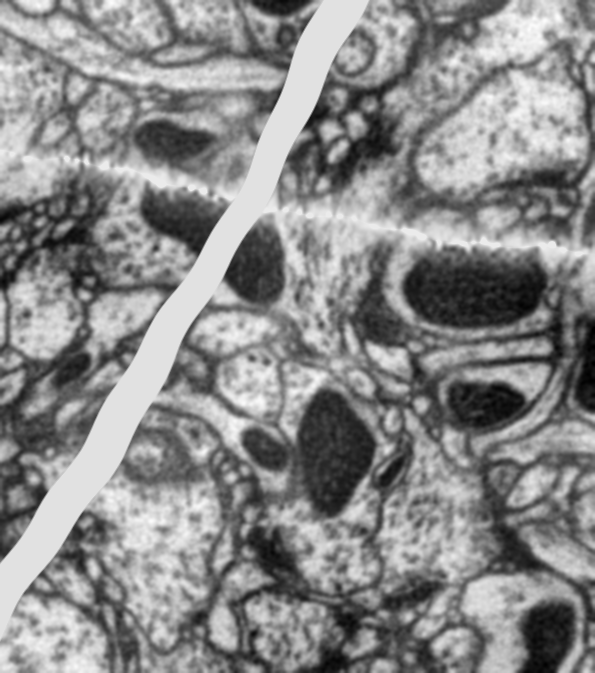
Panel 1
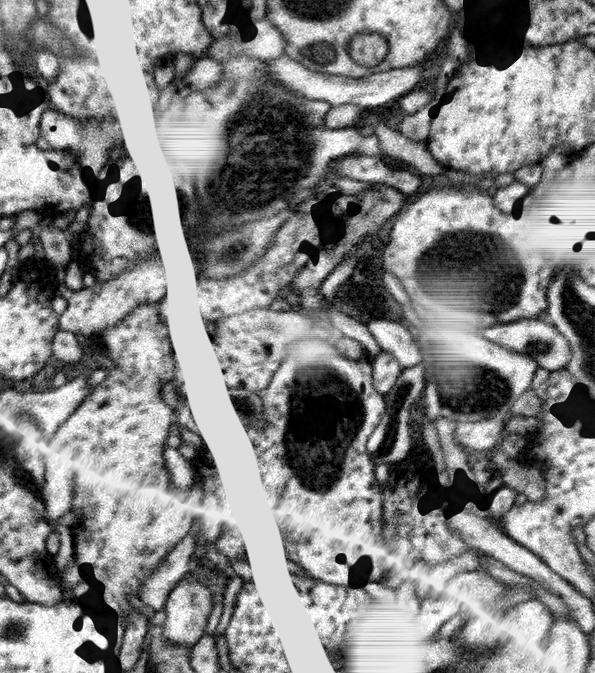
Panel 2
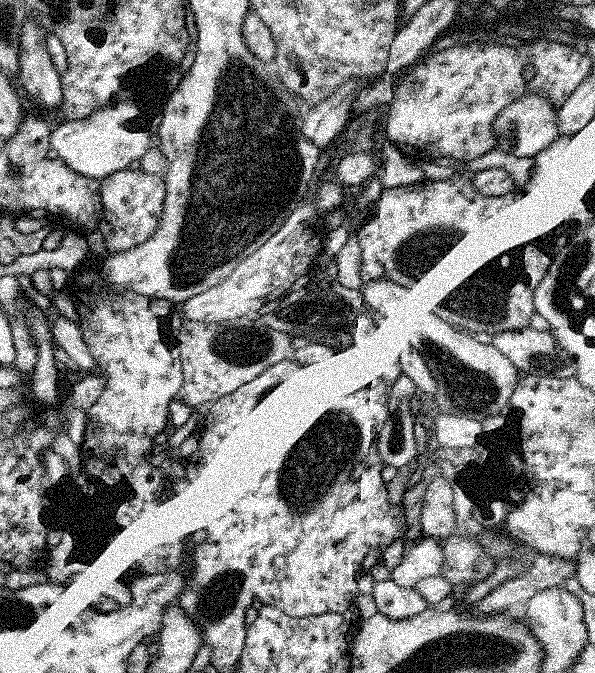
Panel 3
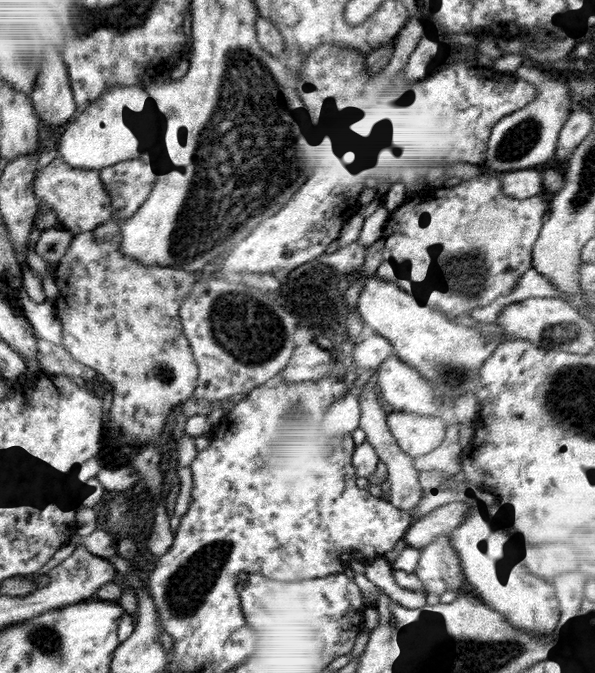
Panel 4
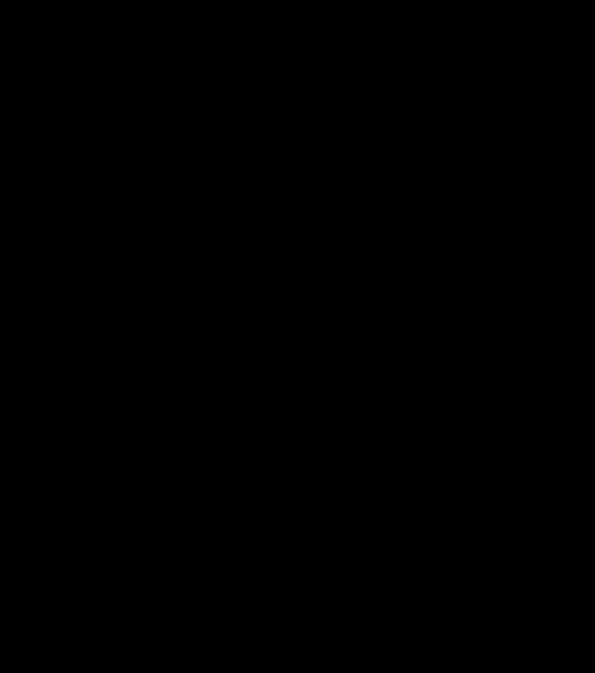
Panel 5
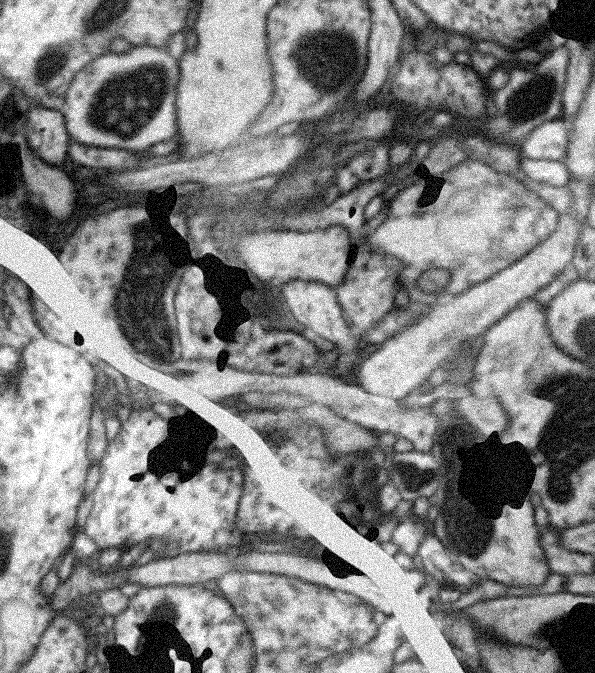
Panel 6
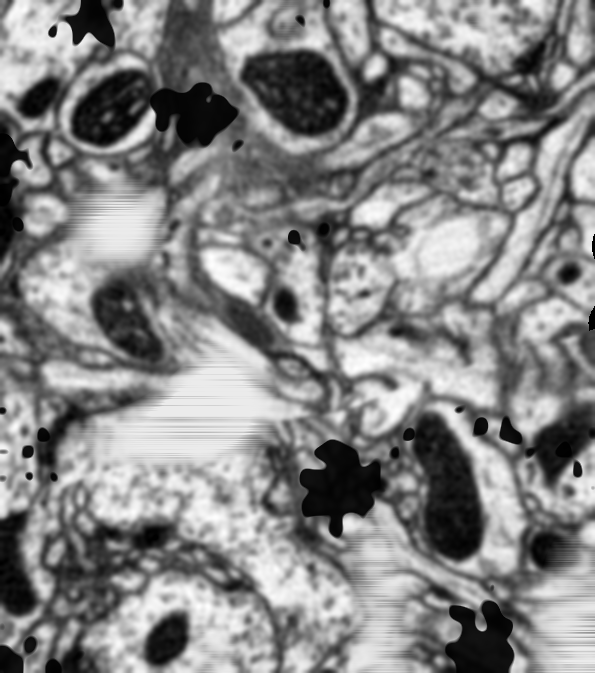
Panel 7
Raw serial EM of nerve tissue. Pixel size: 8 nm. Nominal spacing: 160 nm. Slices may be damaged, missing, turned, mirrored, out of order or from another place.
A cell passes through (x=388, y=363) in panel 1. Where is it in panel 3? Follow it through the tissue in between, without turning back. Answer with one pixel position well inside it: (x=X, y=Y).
(x=412, y=363)

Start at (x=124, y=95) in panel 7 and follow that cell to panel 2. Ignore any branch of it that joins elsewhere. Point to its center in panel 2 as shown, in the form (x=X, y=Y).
(x=88, y=140)

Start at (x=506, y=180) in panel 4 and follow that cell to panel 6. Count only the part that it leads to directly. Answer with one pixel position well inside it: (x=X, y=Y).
(x=552, y=173)

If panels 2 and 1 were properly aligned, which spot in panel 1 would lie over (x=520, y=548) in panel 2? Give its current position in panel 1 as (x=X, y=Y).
(x=529, y=553)

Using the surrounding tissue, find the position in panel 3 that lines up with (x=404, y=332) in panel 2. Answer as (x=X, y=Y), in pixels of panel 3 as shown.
(x=382, y=312)

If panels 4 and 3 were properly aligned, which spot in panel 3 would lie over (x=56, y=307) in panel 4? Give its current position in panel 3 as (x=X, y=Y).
(x=60, y=301)

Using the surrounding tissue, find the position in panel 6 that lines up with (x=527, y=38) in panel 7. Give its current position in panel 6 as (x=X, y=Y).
(x=532, y=13)

